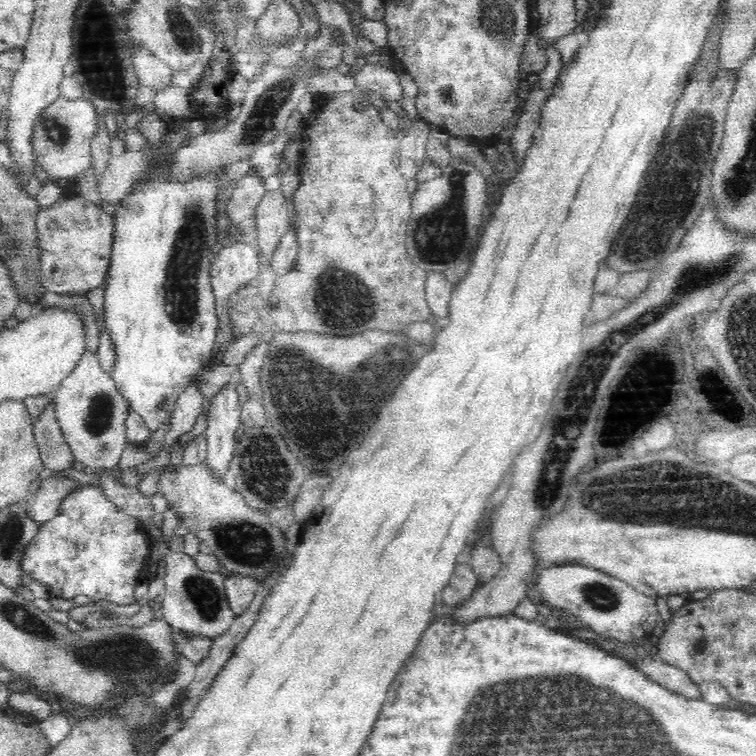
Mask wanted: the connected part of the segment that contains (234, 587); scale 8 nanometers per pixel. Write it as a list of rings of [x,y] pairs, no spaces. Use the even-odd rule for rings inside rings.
[[[240,573],[227,574],[225,579],[225,592],[227,595],[228,608],[240,616],[244,614],[252,604],[256,594],[258,580],[251,576]]]

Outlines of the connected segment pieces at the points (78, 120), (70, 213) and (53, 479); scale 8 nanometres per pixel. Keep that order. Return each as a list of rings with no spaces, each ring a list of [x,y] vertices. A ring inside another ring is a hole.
[[[58,95],[55,99],[37,114],[32,123],[31,149],[33,158],[46,170],[49,177],[73,181],[75,176],[92,165],[90,141],[97,125],[97,111],[90,102],[82,98],[69,100]]]
[[[68,188],[61,192],[52,206],[38,212],[36,226],[40,233],[40,251],[43,256],[40,262],[40,280],[43,281],[45,290],[58,294],[78,294],[104,285],[111,259],[113,218],[100,204]]]
[[[50,476],[42,480],[40,488],[26,496],[28,516],[39,523],[52,520],[64,498],[78,488],[80,488],[78,481],[66,476]]]

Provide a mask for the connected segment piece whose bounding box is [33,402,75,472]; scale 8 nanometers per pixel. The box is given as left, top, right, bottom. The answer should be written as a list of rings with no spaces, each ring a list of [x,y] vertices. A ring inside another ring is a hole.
[[[53,402],[50,403],[50,407],[46,408],[38,418],[35,418],[33,436],[35,437],[35,442],[38,444],[43,467],[46,470],[52,470],[52,472],[60,472],[60,470],[72,468],[75,463],[75,458],[69,445],[65,442],[61,426],[55,417],[55,409],[52,406]]]

